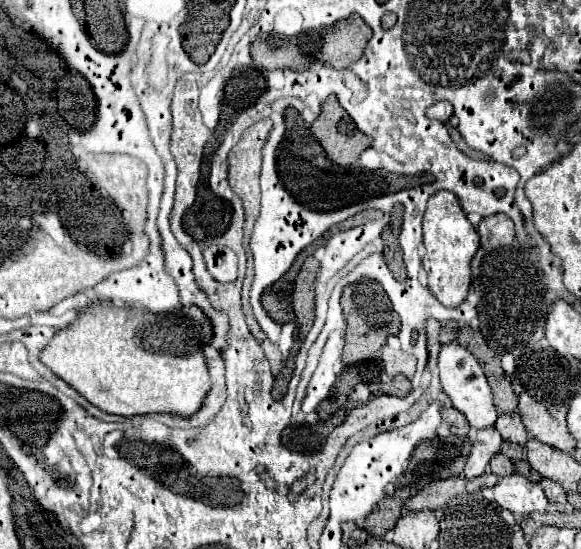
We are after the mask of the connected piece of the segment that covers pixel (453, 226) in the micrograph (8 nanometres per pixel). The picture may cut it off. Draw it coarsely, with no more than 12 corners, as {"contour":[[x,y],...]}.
{"contour":[[449,190],[423,216],[423,268],[443,306],[459,306],[479,236]]}

